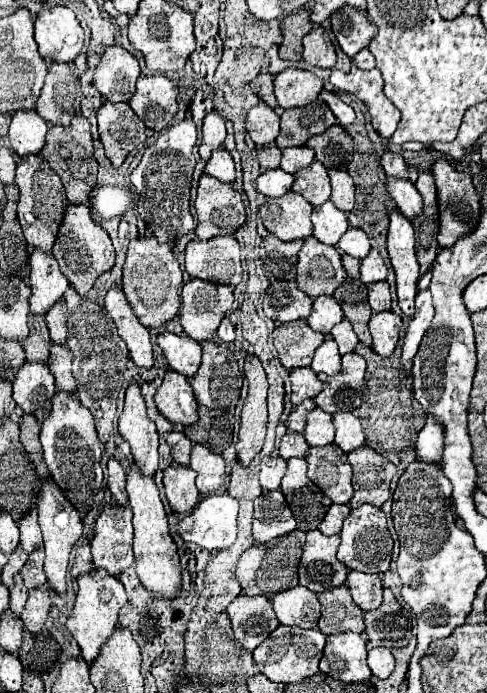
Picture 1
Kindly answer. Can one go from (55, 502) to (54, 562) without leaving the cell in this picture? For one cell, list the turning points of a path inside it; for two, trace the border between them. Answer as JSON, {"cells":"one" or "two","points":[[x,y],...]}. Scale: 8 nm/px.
{"cells":"one","points":[[48,526]]}

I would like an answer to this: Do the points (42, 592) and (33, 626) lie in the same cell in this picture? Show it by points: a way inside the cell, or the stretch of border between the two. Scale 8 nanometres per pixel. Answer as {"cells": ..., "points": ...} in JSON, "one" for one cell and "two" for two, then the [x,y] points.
{"cells":"one","points":[[43,609]]}

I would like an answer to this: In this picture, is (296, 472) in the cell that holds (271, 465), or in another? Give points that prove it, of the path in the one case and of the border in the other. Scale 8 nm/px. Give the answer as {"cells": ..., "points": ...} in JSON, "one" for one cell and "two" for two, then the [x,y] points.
{"cells":"two","points":[[280,489],[282,478],[286,473],[287,461]]}

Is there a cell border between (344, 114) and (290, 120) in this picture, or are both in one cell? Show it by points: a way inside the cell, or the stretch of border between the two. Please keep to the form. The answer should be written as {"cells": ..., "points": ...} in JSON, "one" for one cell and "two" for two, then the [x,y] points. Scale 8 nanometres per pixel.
{"cells":"two","points":[[319,99],[322,99],[323,103],[326,103],[327,107],[334,113],[337,123]]}

